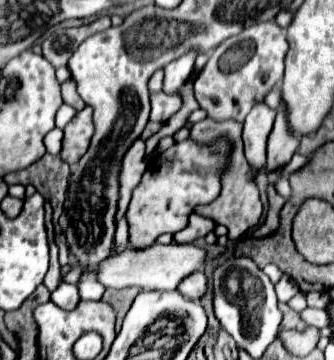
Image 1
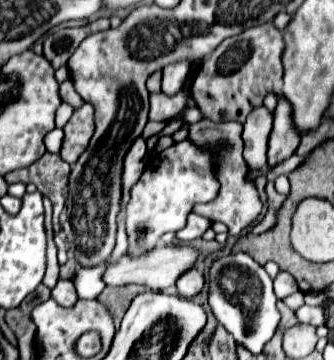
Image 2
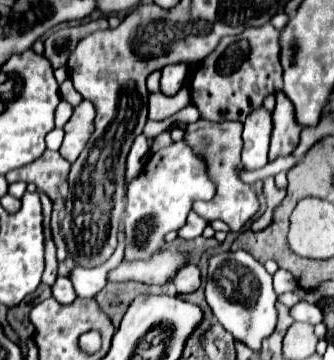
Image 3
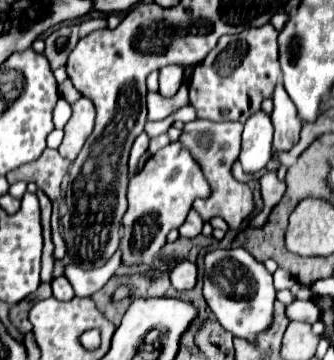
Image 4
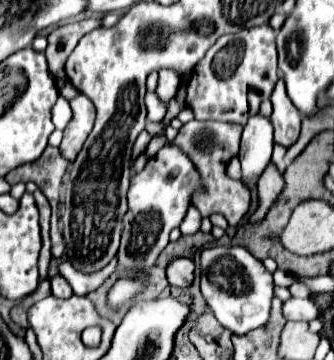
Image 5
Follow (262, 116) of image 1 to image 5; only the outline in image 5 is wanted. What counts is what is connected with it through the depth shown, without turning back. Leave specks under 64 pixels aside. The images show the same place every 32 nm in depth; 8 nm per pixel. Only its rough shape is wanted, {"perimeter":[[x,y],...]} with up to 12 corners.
{"perimeter":[[248,120],[238,158],[242,182],[254,188],[272,158],[272,124]]}

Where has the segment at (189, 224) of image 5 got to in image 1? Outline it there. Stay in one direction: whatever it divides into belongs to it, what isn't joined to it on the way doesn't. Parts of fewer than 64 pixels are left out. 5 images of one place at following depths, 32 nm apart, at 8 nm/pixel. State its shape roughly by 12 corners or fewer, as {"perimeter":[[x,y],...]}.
{"perimeter":[[192,214],[188,226],[174,234],[176,242],[194,242],[214,230],[212,220]]}

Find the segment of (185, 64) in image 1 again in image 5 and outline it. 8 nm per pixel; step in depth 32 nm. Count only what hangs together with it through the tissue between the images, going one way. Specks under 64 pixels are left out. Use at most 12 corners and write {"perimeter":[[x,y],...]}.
{"perimeter":[[162,70],[156,96],[162,102],[176,94],[180,78],[172,70]]}

